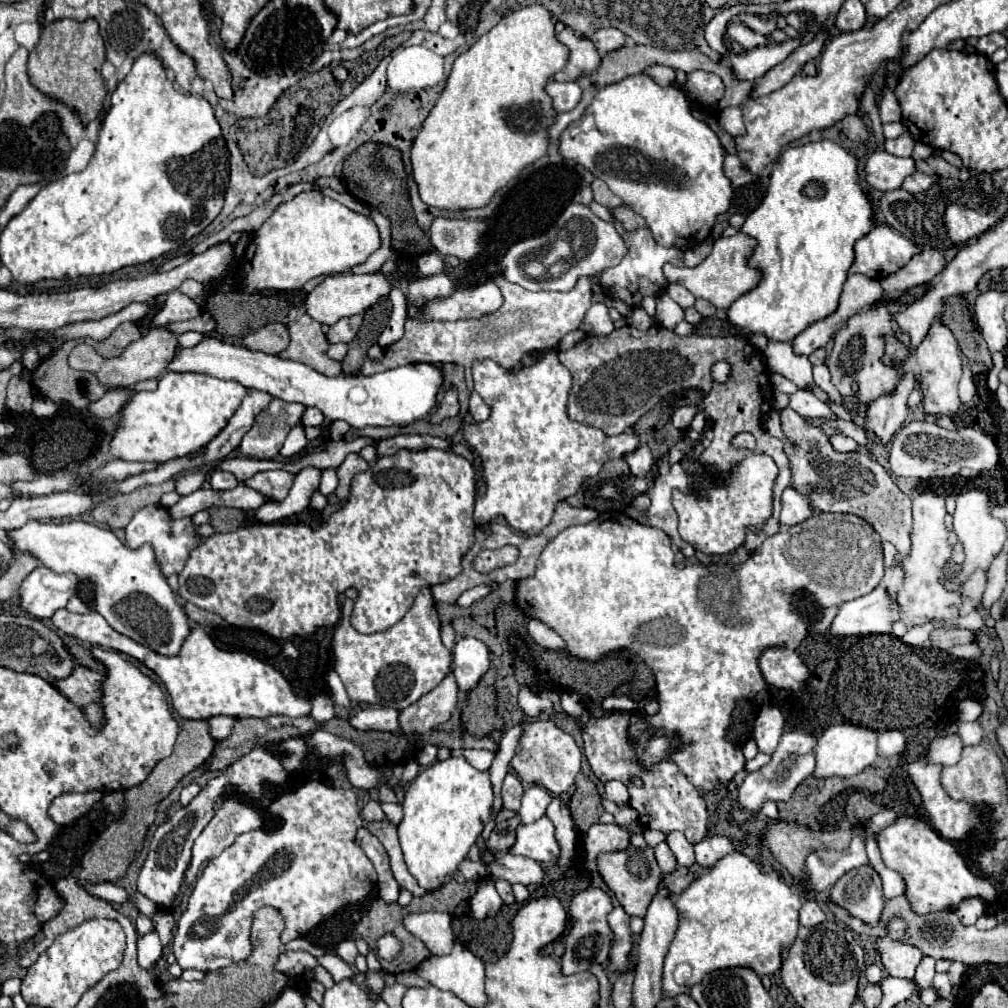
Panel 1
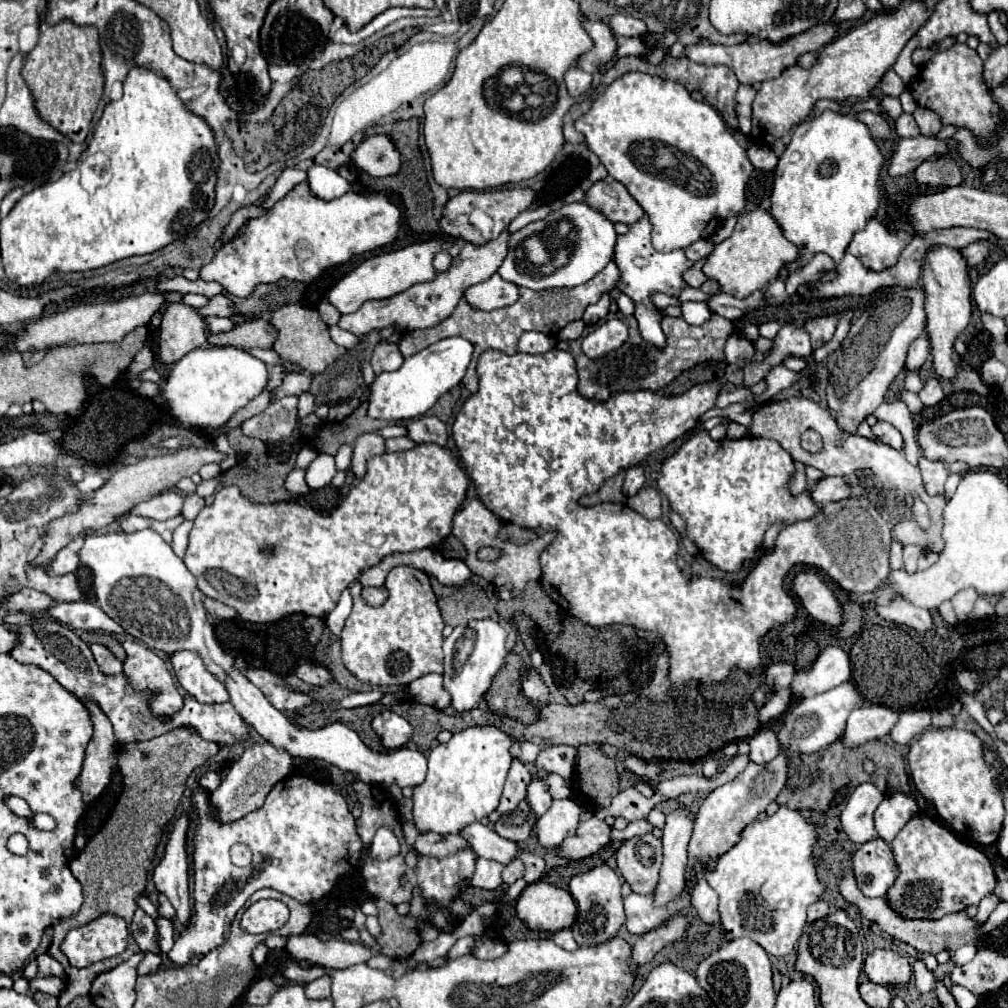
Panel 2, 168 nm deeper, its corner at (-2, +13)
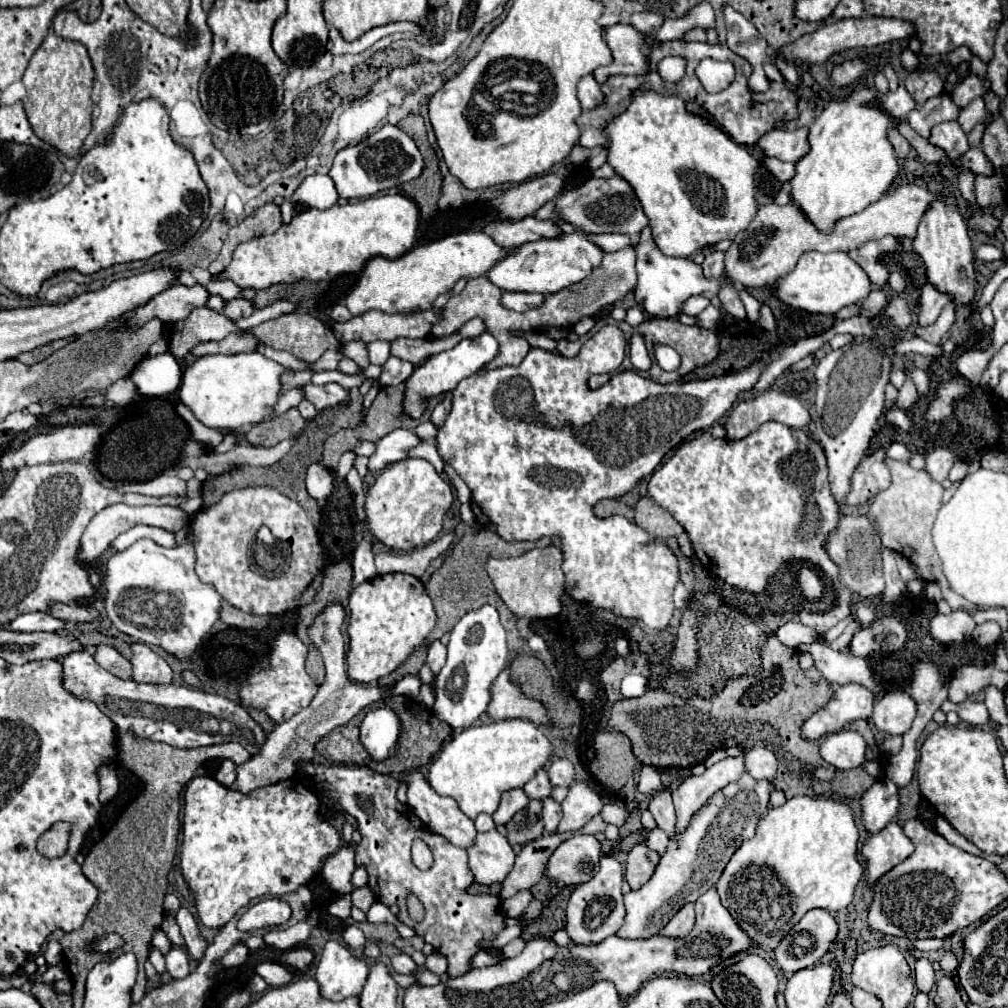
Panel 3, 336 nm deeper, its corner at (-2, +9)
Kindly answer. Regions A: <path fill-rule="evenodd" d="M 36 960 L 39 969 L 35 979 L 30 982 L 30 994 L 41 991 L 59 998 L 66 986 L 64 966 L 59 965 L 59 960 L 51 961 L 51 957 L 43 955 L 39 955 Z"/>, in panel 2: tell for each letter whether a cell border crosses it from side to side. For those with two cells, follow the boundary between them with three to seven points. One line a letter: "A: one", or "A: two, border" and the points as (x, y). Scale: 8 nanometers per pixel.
A: two, border (36, 977), (58, 976), (64, 981)

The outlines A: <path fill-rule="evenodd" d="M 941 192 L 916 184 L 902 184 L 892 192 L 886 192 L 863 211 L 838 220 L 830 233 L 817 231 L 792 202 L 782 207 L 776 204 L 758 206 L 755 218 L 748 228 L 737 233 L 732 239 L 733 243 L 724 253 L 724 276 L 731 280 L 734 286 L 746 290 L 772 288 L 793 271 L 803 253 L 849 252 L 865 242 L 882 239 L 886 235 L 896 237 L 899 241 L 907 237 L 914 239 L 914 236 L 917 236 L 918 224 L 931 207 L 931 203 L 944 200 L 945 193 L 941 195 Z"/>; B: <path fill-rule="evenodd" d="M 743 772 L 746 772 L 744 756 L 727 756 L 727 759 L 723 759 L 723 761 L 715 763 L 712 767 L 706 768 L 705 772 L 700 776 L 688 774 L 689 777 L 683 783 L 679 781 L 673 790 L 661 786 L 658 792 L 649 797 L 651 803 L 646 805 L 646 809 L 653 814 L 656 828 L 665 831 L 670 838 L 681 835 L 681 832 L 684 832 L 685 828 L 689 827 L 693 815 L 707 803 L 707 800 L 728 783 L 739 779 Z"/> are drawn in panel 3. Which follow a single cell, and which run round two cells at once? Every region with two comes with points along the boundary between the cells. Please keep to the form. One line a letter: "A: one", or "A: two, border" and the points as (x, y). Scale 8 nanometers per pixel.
A: one
B: two, border (671, 790), (671, 802), (675, 813), (674, 835)

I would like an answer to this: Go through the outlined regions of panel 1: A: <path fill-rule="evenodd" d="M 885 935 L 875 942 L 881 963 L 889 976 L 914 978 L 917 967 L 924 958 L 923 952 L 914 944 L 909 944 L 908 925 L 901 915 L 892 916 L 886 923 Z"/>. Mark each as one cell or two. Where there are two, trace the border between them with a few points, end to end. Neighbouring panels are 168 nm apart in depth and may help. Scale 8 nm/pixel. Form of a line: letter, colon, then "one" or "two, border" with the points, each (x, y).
A: one

